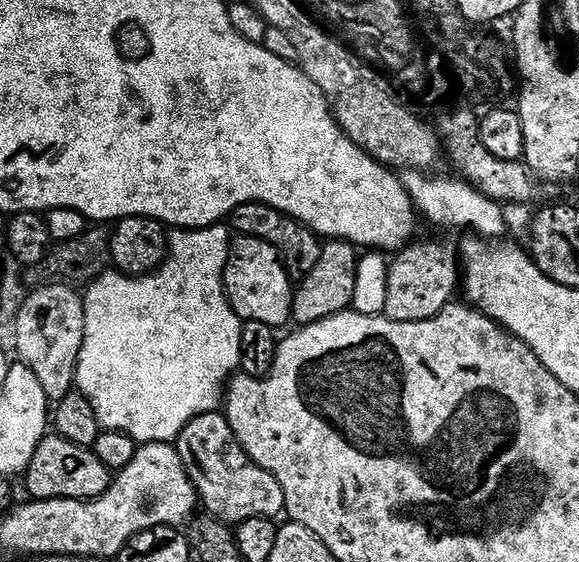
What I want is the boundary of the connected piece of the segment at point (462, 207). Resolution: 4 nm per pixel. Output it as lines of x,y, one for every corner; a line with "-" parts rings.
409,171
403,177
404,189
412,199
412,203
423,217
444,228
469,228
469,233
479,234
484,238
500,238
504,232
505,209
489,196
484,196
463,179
447,180
437,174
425,174

